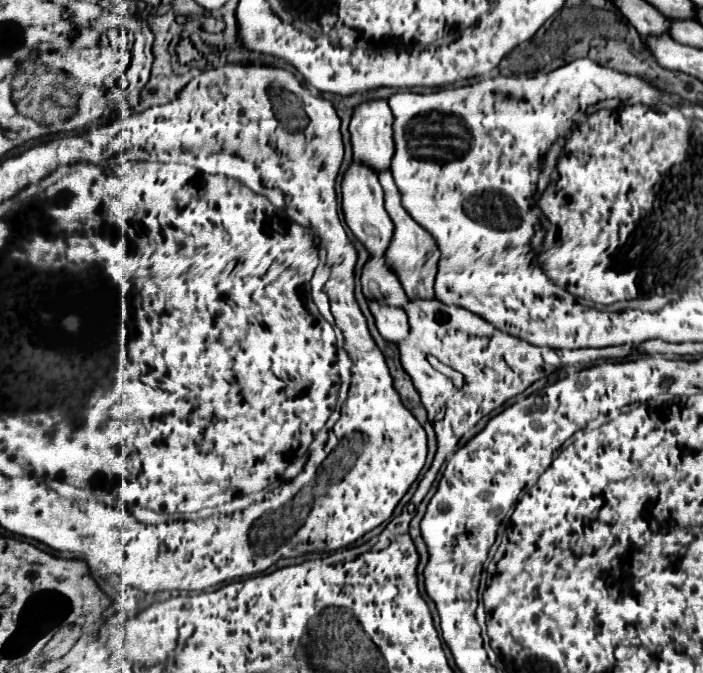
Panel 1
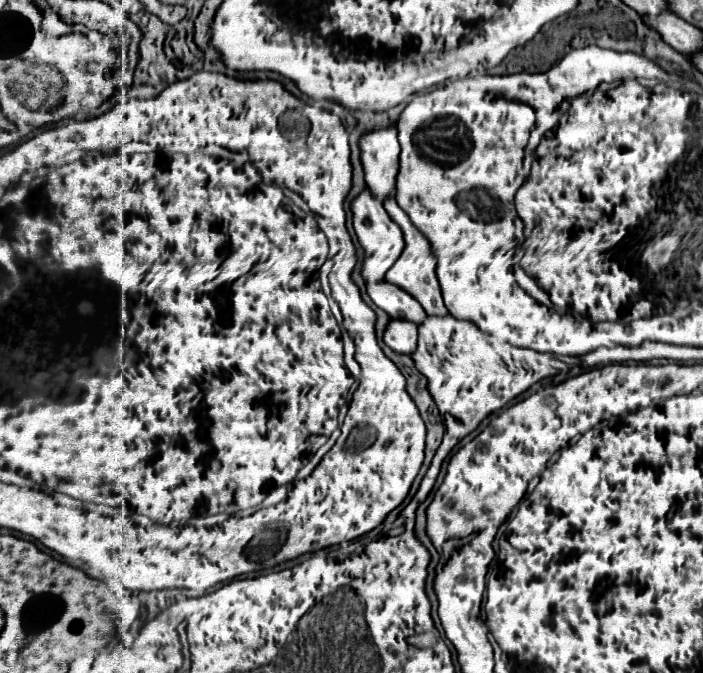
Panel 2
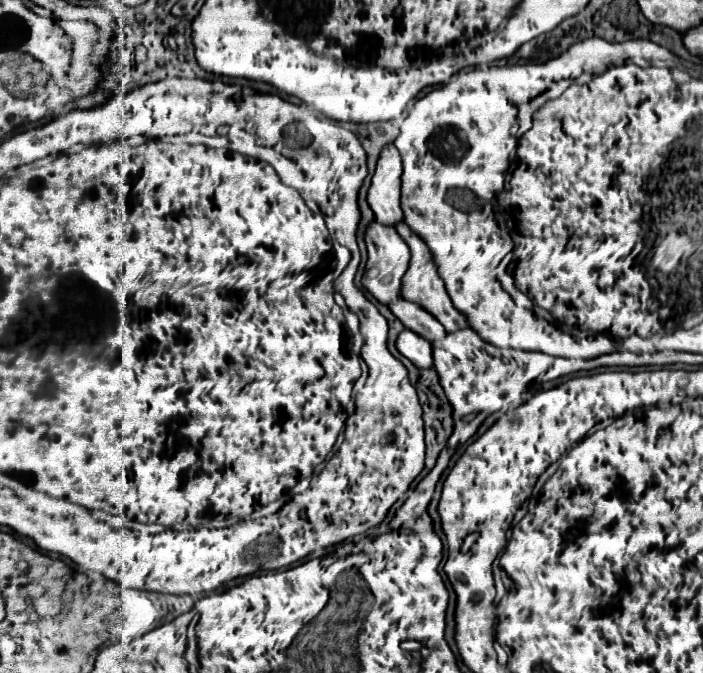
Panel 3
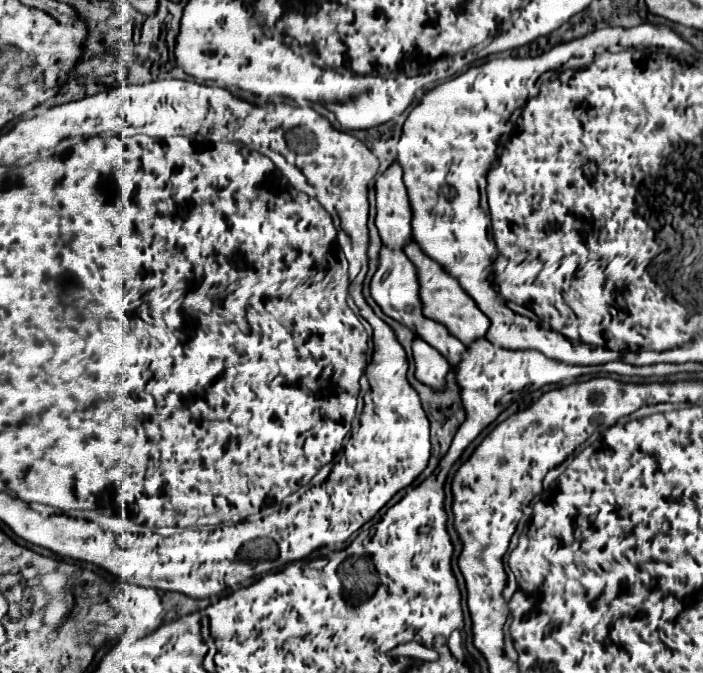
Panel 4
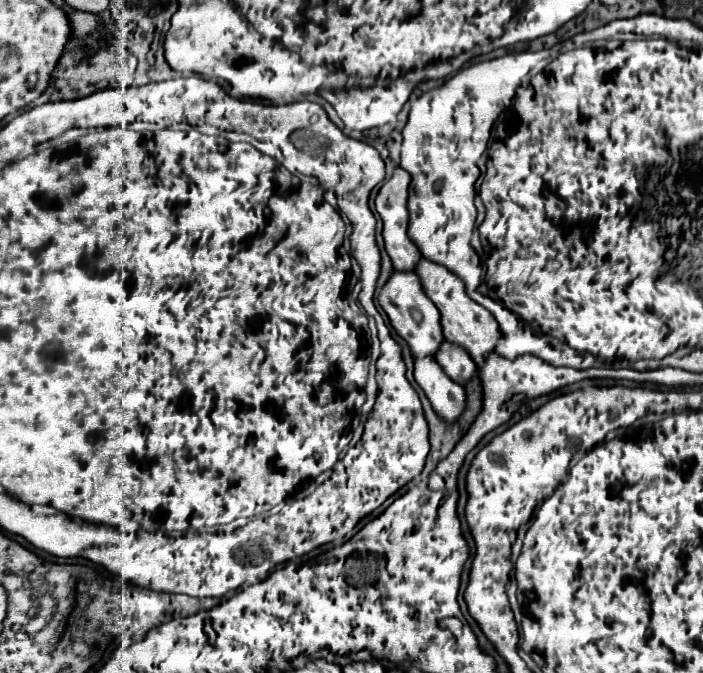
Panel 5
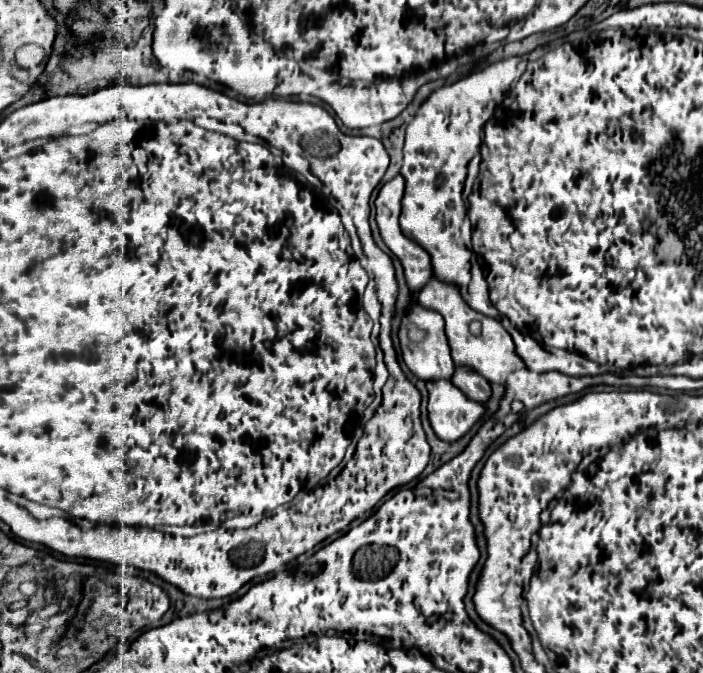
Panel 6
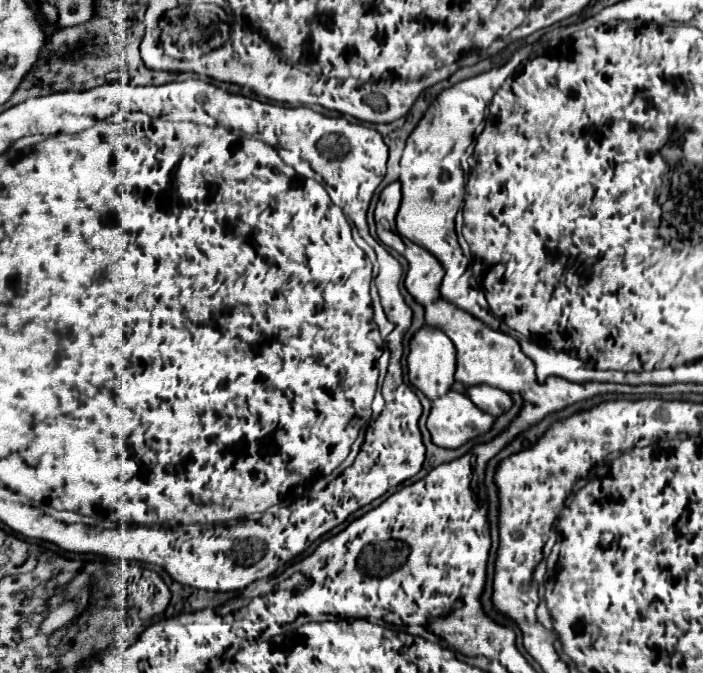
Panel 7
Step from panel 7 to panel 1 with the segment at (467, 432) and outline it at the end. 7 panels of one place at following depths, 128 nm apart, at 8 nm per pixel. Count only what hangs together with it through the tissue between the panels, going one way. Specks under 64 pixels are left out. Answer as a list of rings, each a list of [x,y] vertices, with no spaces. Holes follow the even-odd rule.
[[[370,302],[370,310],[376,318],[378,332],[382,334],[384,340],[398,344],[400,340],[408,338],[408,316],[400,308],[392,306],[382,306],[376,302]]]

